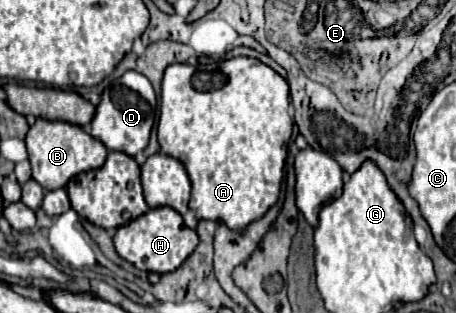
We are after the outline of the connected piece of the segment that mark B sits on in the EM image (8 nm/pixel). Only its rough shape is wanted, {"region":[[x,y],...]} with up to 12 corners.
{"region":[[36,119],[32,179],[46,191],[102,167],[108,149],[82,127]]}

